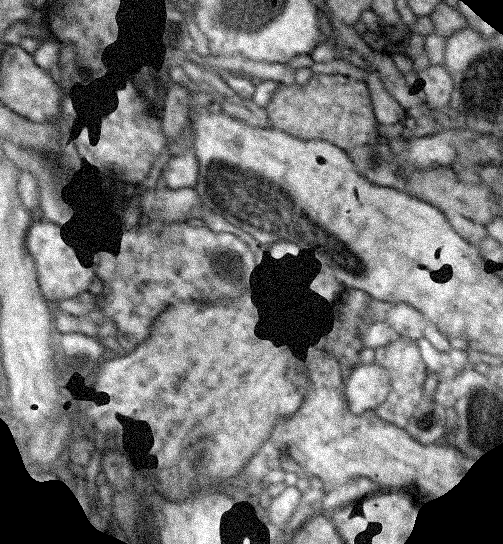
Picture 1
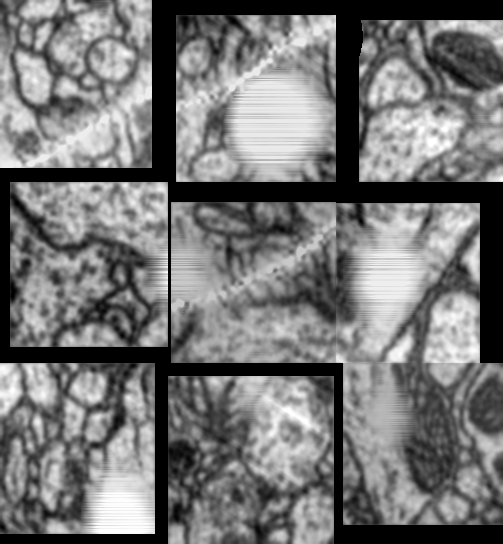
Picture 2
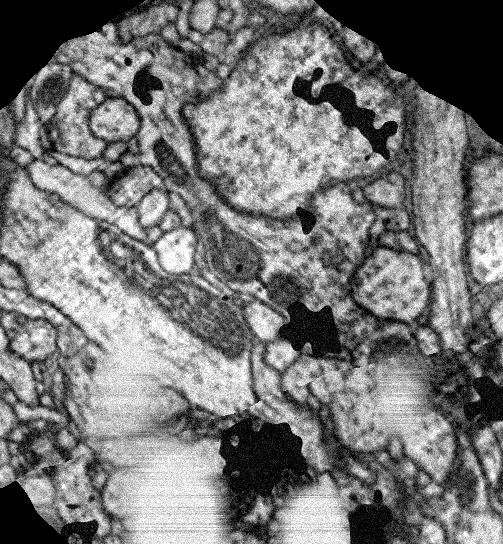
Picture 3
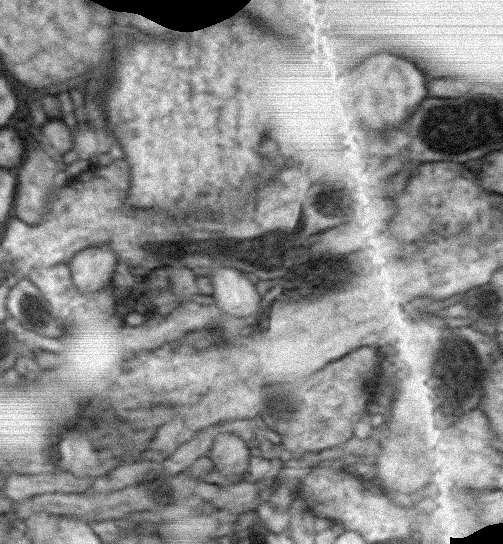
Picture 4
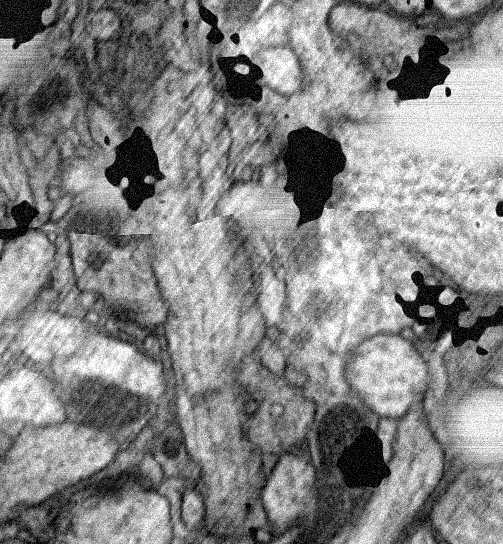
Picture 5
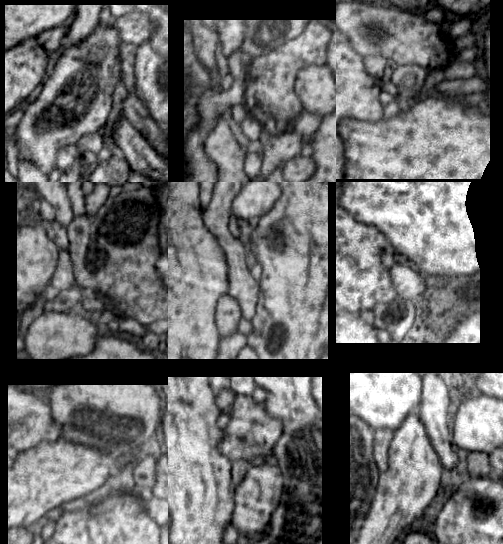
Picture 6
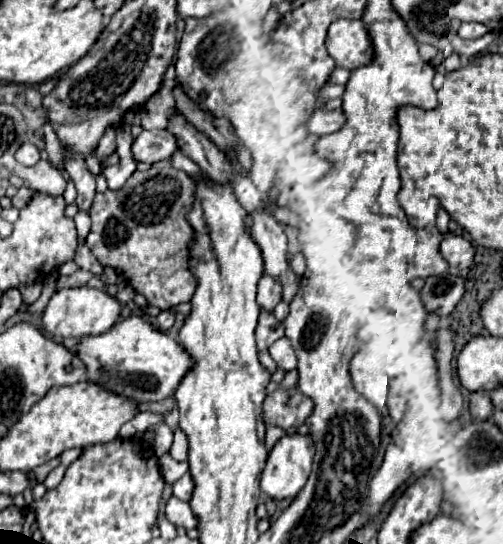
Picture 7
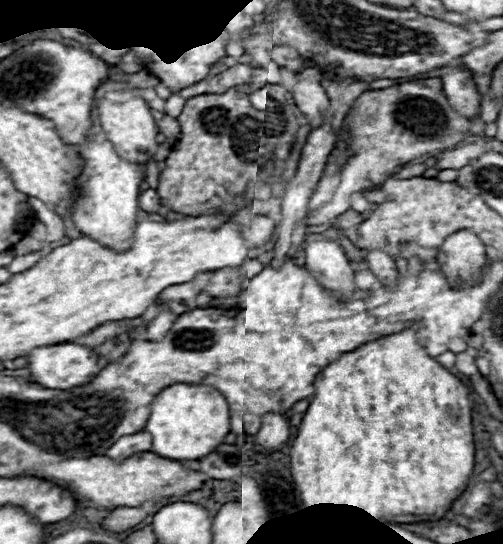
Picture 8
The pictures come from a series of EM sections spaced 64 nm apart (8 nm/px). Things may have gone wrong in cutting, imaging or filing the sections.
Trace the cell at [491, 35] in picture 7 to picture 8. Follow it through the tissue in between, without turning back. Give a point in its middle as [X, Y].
[468, 370]

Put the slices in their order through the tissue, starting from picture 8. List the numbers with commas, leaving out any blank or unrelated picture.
8, 7, 6, 5, 4, 3, 2, 1

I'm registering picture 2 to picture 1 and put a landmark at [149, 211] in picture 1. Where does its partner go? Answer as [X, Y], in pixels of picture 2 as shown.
[501, 503]

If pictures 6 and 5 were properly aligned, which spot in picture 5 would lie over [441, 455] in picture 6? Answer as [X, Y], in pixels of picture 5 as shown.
[443, 444]

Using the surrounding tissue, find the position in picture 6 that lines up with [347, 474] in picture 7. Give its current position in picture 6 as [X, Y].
[317, 496]

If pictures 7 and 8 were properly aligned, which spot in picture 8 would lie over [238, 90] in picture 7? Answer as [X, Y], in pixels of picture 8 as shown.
[389, 150]

